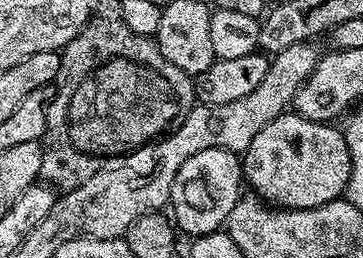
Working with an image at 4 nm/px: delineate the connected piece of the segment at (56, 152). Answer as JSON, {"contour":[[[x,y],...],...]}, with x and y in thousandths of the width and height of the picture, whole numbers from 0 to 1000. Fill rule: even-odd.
{"contour":[[[220,128],[196,171],[168,190],[171,252],[160,275],[149,391],[143,411],[132,411],[132,488],[116,558],[110,667],[129,702],[174,705],[171,721],[179,740],[193,740],[209,721],[242,705],[242,690],[253,690],[253,674],[264,674],[275,632],[267,601],[231,593],[218,574],[204,570],[190,535],[182,446],[182,388],[193,388],[193,341],[204,341],[204,295],[218,302],[226,295],[226,279],[237,279],[237,264],[248,264],[248,248],[259,248],[259,186],[292,186],[292,171],[259,171],[259,155],[248,155],[248,140],[231,140]]]}

